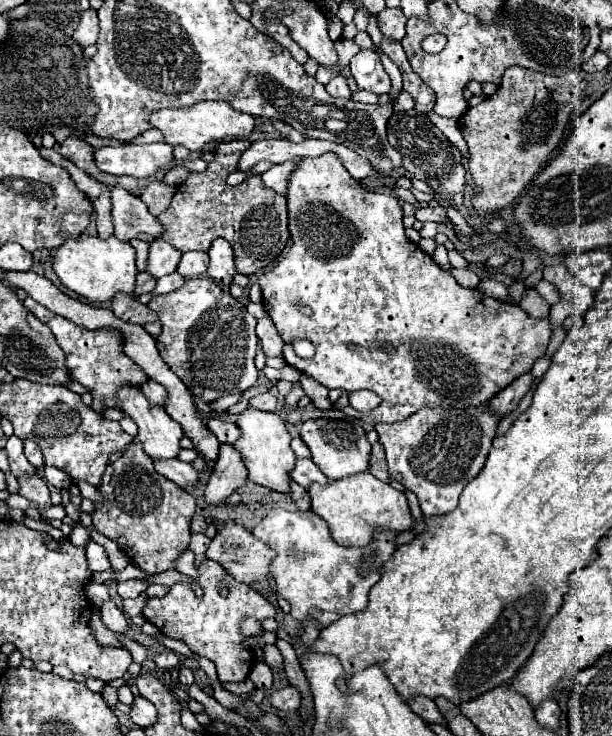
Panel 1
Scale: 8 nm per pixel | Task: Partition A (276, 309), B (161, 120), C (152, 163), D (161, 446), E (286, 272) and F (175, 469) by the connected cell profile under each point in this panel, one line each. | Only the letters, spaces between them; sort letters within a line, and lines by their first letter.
A E
B
C
D
F

